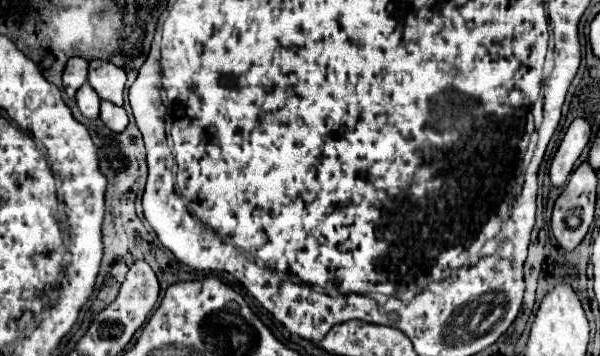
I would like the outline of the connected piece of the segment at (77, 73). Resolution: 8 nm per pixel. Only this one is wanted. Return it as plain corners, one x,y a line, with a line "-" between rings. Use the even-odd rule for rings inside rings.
71,58
67,62
67,68
63,72
63,88
69,98
75,96
75,92
87,82
89,62
85,58

